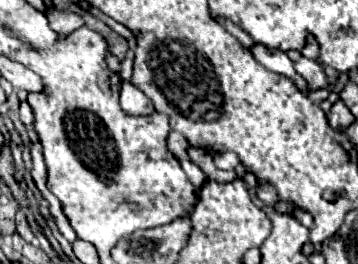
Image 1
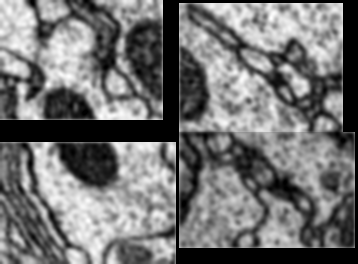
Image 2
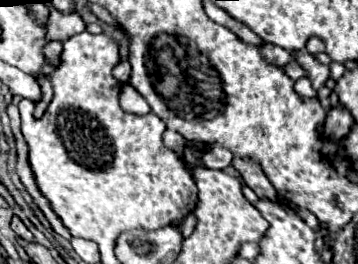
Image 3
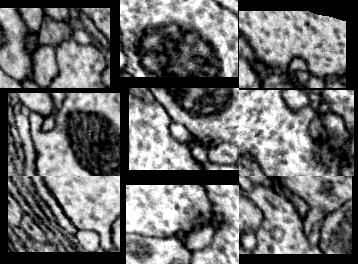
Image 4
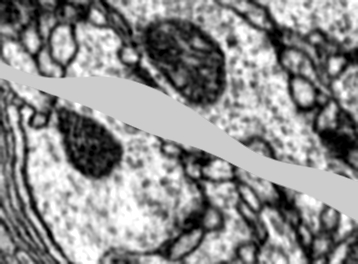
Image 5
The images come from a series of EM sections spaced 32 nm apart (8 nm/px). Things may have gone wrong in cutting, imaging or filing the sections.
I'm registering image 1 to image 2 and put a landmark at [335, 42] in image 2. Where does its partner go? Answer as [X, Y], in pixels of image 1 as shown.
[352, 36]

